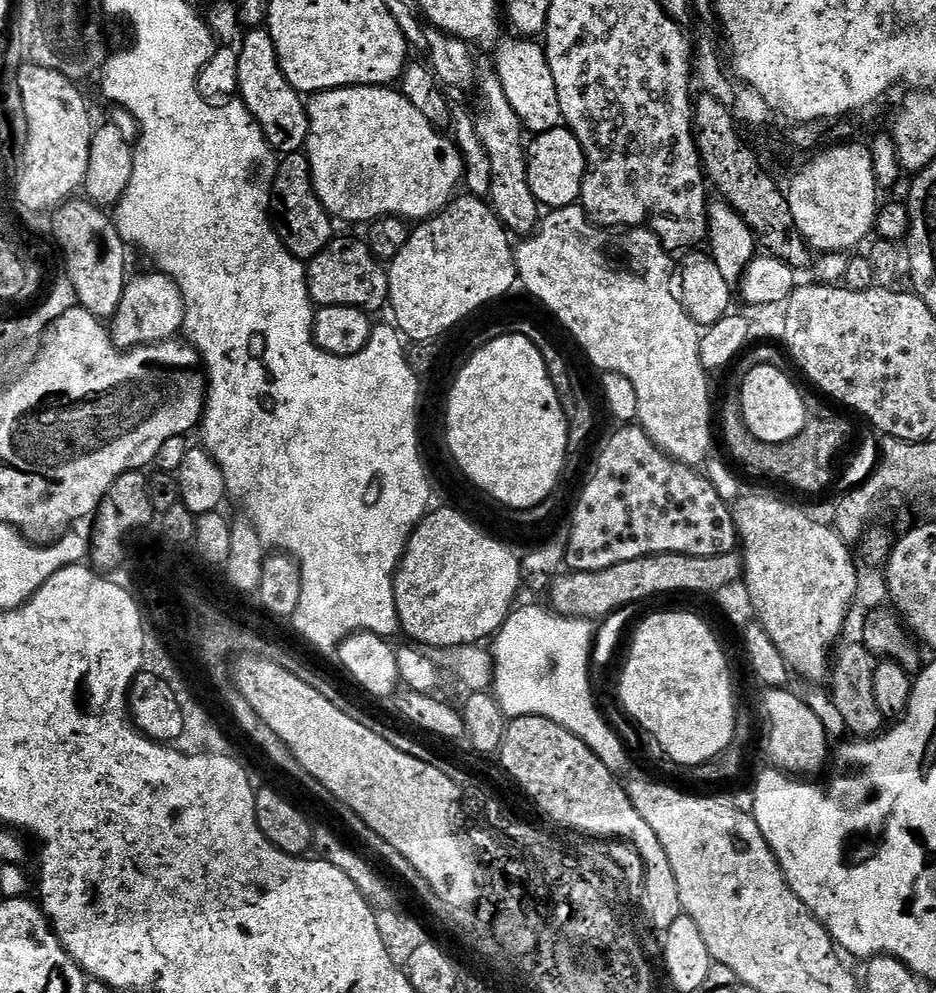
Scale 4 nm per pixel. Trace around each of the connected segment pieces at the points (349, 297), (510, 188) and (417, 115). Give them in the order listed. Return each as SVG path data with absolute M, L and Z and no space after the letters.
M352 236L334 238L310 261L307 261L306 271L308 273L308 293L312 296L313 305L320 308L330 306L350 306L351 308L363 308L369 314L376 314L380 307L388 304L388 270L376 255L369 250L363 239L355 240Z
M488 92L488 116L477 111L474 117L477 132L493 164L488 192L492 210L509 233L531 234L536 231L536 225L542 219L542 206L530 190L526 148L516 148L516 121L519 118L518 114L512 116L513 113L510 102L506 102L506 94L496 96L496 100L492 100L492 92Z
M361 84L351 88L330 88L327 92L315 93L307 101L308 106L308 143L306 145L306 155L310 162L312 171L312 185L326 210L337 221L349 220L352 224L367 225L374 220L380 220L383 216L399 216L400 219L409 222L423 222L429 220L432 216L437 216L443 212L449 204L452 203L457 195L458 189L464 180L464 162L463 155L456 147L456 142L451 135L443 136L441 129L404 97L403 92L392 86L373 86L371 84Z

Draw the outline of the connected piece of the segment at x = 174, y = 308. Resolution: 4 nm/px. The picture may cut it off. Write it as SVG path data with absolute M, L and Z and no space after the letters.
M151 271L145 276L133 275L125 283L120 308L110 320L110 335L119 348L127 350L142 348L145 344L160 344L173 339L183 329L184 295L180 293L180 287L164 272Z

